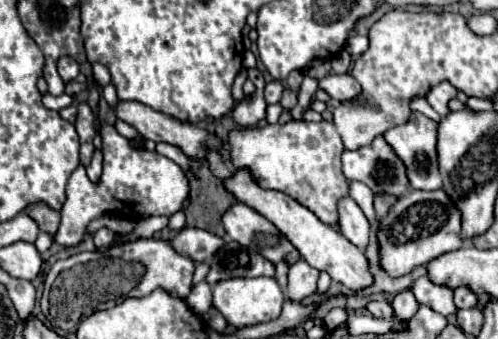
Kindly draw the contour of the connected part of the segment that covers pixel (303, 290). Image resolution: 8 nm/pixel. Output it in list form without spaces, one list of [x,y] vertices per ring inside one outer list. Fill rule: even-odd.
[[[303,259],[297,261],[291,269],[289,269],[289,285],[287,285],[287,297],[291,301],[303,301],[305,297],[313,295],[317,289],[317,277],[319,271],[309,267],[309,263],[305,263]]]

